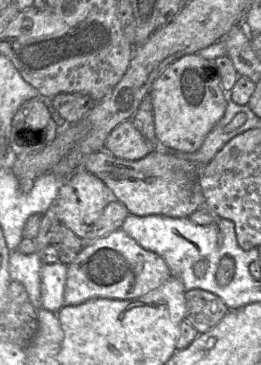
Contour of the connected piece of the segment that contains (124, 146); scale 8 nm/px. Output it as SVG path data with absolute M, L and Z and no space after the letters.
M125 120L112 130L105 141L104 150L126 160L139 160L156 149L134 126Z

